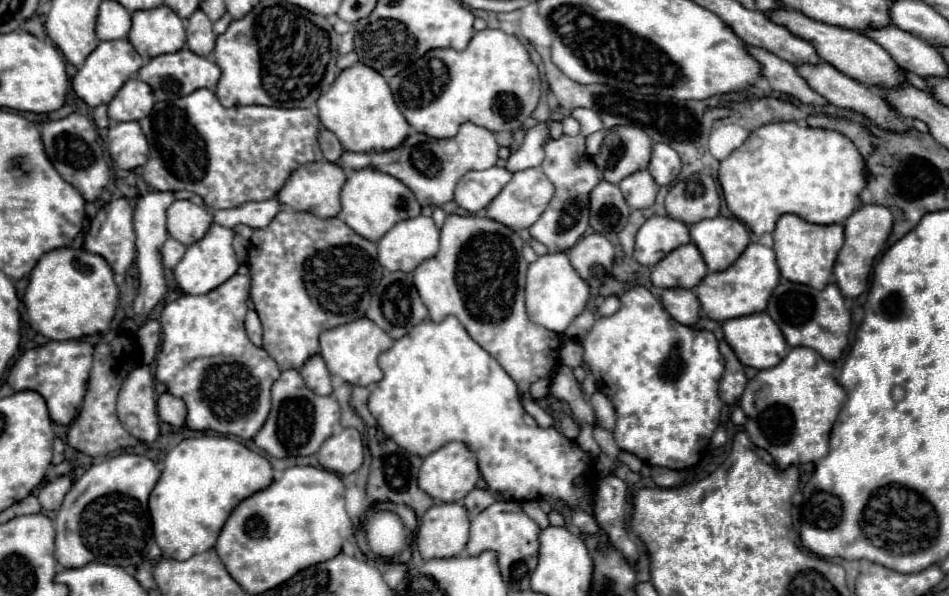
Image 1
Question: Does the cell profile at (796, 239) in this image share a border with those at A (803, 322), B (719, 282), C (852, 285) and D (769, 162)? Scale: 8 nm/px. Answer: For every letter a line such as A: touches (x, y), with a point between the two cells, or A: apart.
A: touches (806, 284)
B: touches (776, 260)
C: touches (839, 251)
D: touches (803, 220)

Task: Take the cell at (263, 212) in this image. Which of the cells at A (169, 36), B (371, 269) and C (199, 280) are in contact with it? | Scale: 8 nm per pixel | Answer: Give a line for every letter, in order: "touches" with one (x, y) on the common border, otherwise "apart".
A: apart
B: touches (271, 220)
C: touches (223, 226)

